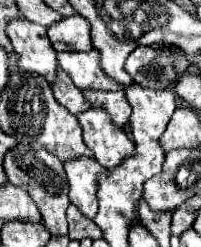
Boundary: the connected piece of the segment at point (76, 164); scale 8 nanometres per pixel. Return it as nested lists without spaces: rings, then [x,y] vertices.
[[[74,159],[64,165],[68,175],[68,187],[70,187],[70,201],[80,209],[80,213],[88,219],[94,219],[98,213],[98,177],[100,173],[106,173],[104,167],[100,167],[94,159]]]

